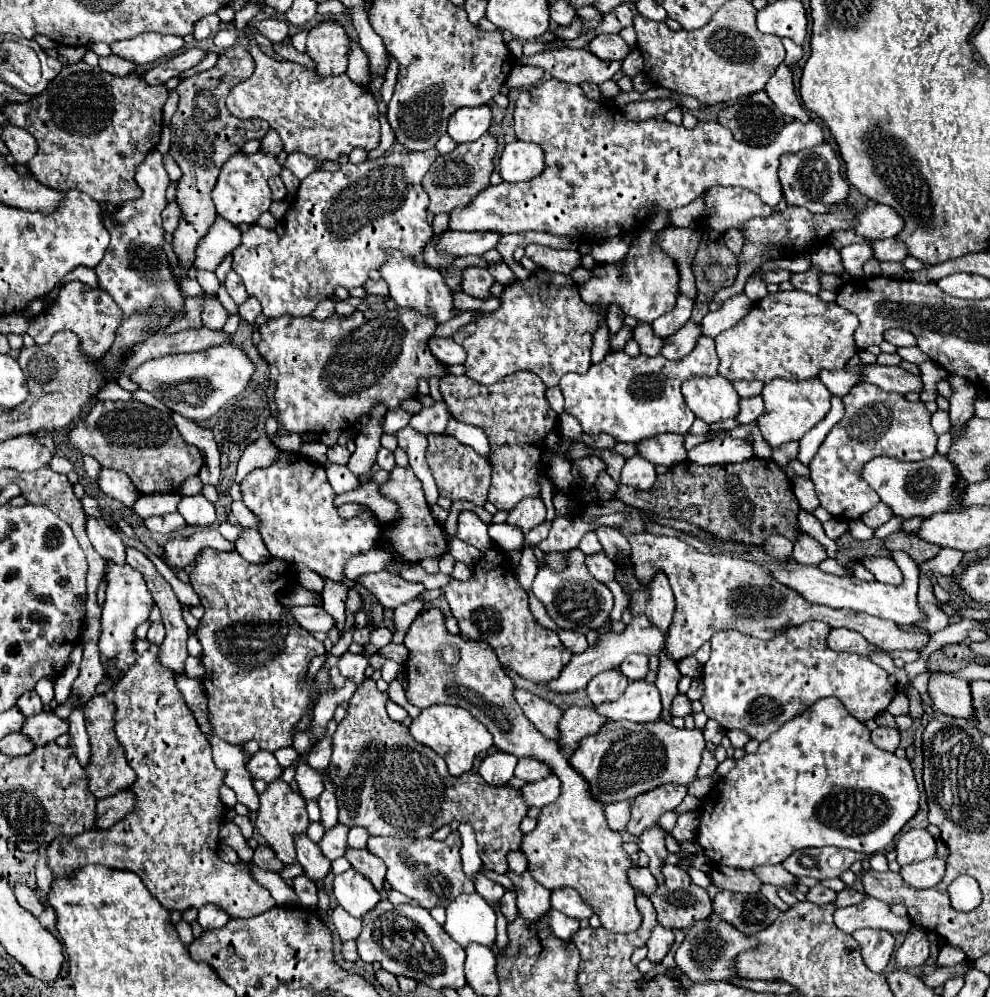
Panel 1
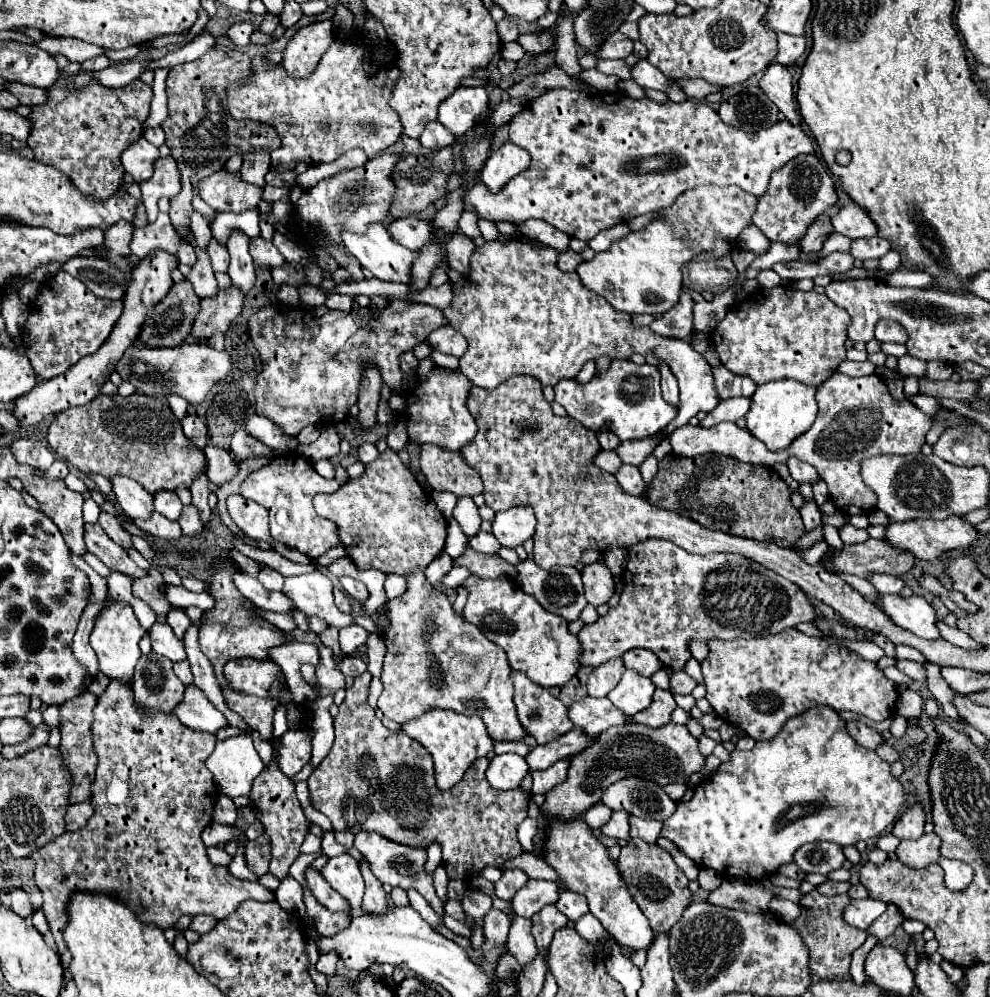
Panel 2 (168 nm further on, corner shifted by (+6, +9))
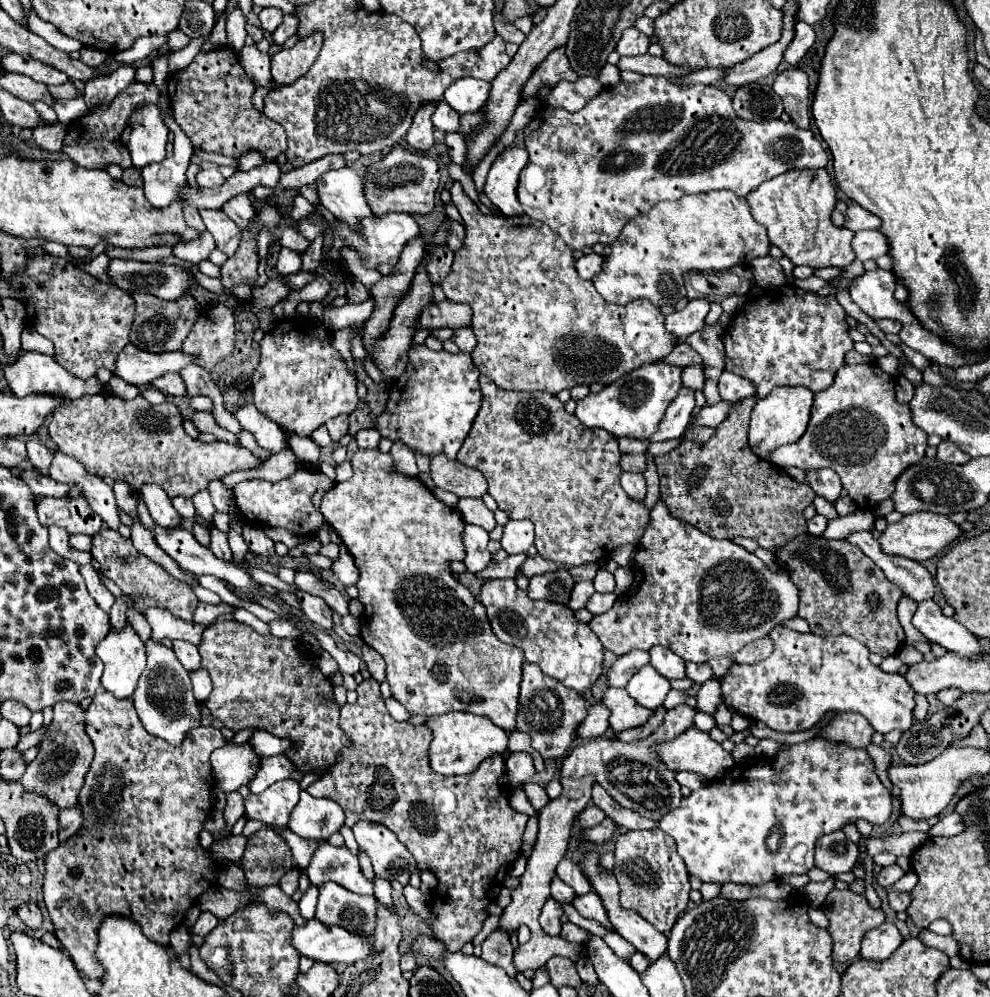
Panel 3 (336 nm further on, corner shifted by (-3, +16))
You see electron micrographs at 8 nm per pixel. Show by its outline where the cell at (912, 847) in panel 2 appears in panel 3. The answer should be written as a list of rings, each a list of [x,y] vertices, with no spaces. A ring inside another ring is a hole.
[[[953,812],[953,814],[941,818],[935,826],[931,826],[929,832],[927,832],[927,836],[929,836],[929,838],[937,838],[937,836],[955,836],[955,834],[959,834],[961,830],[963,830],[963,822],[961,822],[959,814]]]

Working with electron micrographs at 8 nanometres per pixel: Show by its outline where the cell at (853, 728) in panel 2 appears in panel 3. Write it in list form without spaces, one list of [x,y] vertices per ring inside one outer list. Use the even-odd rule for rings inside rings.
[[[841,712],[831,720],[831,724],[827,724],[825,730],[821,730],[821,734],[835,742],[847,742],[855,748],[867,748],[875,730],[863,716],[855,712]]]

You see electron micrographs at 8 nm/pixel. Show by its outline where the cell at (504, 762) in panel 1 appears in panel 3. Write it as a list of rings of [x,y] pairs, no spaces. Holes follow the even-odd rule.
[[[511,752],[505,760],[505,774],[509,778],[509,786],[521,788],[523,782],[527,782],[535,774],[533,758],[527,752]]]

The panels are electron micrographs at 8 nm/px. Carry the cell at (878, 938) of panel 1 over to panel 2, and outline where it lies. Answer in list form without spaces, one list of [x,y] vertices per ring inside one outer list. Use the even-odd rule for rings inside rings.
[[[888,905],[888,909],[870,925],[870,931],[882,941],[884,937],[892,935],[894,929],[896,929],[902,921],[904,921],[904,917],[902,917],[902,913],[898,911],[898,907]]]

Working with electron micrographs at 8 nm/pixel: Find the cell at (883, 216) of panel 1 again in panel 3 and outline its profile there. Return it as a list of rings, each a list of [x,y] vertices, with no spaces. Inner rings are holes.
[[[851,204],[845,212],[845,226],[853,232],[859,230],[877,230],[881,224],[879,218],[875,218],[871,212],[867,212],[865,208],[861,208],[859,204]]]

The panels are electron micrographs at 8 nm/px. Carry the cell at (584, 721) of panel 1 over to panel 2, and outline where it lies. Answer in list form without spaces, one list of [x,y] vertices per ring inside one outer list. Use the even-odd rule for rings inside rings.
[[[586,697],[582,701],[576,701],[570,709],[570,719],[576,727],[582,727],[592,739],[600,737],[608,727],[624,725],[626,715],[618,711],[610,699],[594,699]]]

